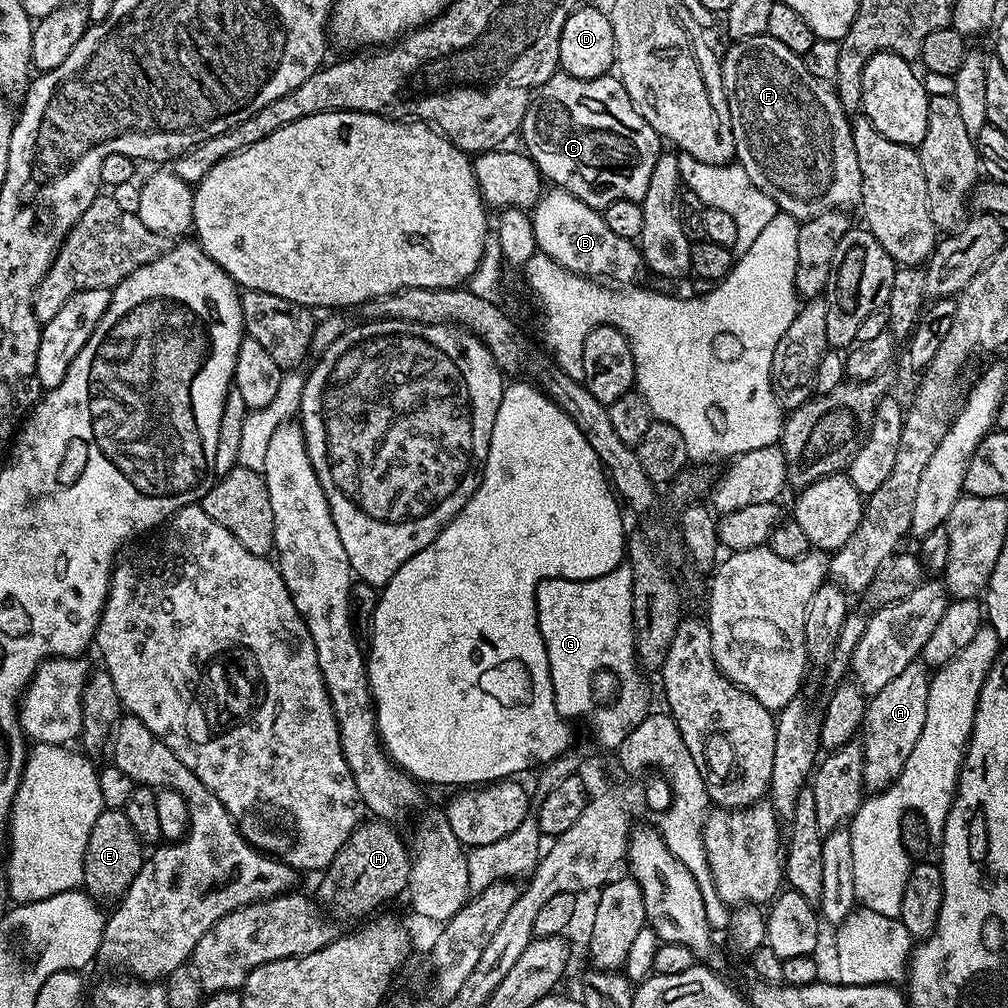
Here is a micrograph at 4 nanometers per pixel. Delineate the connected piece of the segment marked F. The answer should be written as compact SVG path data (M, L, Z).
M767 34L755 36L745 40L737 40L729 45L728 53L723 53L720 66L722 92L724 88L723 95L726 97L726 120L731 125L734 134L735 159L746 170L746 174L750 174L750 182L754 182L754 186L758 186L758 190L762 190L762 194L770 194L770 198L774 198L777 209L790 214L797 222L809 220L823 212L852 210L852 207L855 209L862 198L862 174L858 170L858 154L852 137L850 116L844 111L835 91L825 81L814 78L814 74L810 74L810 70L806 70L802 56L794 54L794 50L782 46L782 42L778 42L773 36Z

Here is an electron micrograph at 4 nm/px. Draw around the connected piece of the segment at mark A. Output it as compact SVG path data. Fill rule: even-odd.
M917 658L867 701L862 727L865 793L884 792L898 778L902 766L906 766L906 758L910 758L910 750L914 750L922 725L926 723L929 679L929 665Z

